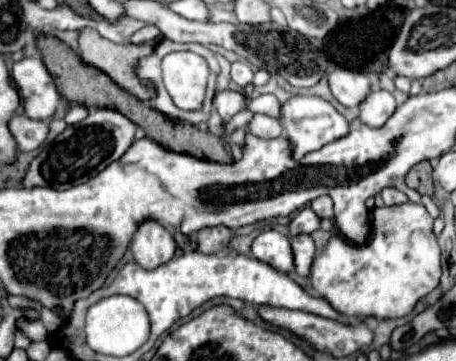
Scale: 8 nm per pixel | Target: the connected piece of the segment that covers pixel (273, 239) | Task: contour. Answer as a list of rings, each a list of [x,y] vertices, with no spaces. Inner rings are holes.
[[[265,230],[255,238],[251,244],[251,256],[273,266],[275,270],[293,270],[293,252],[289,238],[277,230]]]

